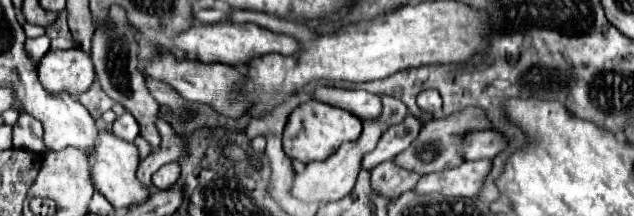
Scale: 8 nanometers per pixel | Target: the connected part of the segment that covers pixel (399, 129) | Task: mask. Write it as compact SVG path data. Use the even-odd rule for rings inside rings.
M412 114L406 116L404 122L390 126L382 138L378 140L376 148L372 152L368 152L362 160L362 168L364 170L372 170L374 166L378 166L380 162L386 160L394 160L394 156L398 156L402 150L406 150L410 146L410 142L418 136L422 124L418 118L414 118Z

